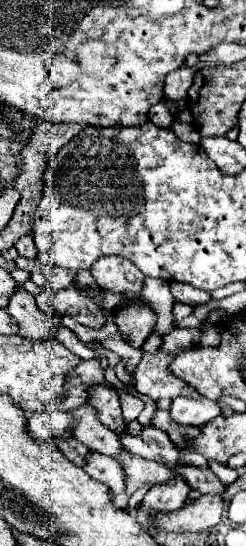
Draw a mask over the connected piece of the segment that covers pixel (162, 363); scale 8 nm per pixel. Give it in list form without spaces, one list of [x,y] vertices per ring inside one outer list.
[[[143,351],[143,357],[134,372],[137,391],[154,401],[175,399],[179,395],[199,399],[201,393],[191,389],[191,385],[187,385],[183,379],[175,377],[169,371],[169,363],[174,357],[175,355],[169,355],[164,351],[154,354]]]

